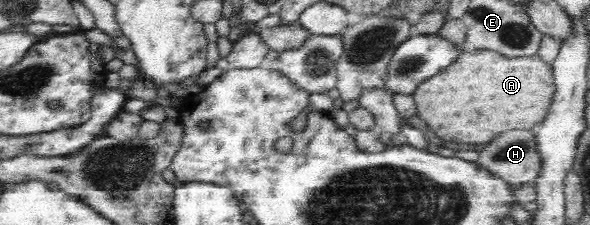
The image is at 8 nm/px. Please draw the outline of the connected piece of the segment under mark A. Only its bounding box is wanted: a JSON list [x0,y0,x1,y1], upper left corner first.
[412,49,555,144]

